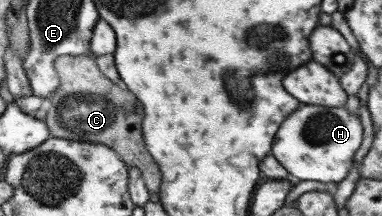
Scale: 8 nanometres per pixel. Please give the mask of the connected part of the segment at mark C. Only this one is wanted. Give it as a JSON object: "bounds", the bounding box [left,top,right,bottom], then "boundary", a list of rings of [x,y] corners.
{"bounds":[45,55,162,195],"boundary":[[[63,55],[55,59],[58,89],[50,95],[52,107],[45,122],[50,130],[50,138],[69,139],[80,143],[98,143],[110,147],[128,167],[140,170],[145,186],[150,194],[159,195],[162,177],[160,168],[152,159],[142,137],[142,105],[128,91],[108,80],[100,71],[94,55]]]}

